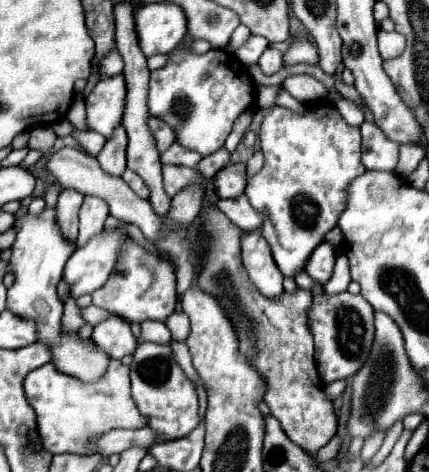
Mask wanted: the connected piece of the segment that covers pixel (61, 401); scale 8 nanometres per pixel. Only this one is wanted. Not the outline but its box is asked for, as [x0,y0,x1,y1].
[25,359,147,455]

